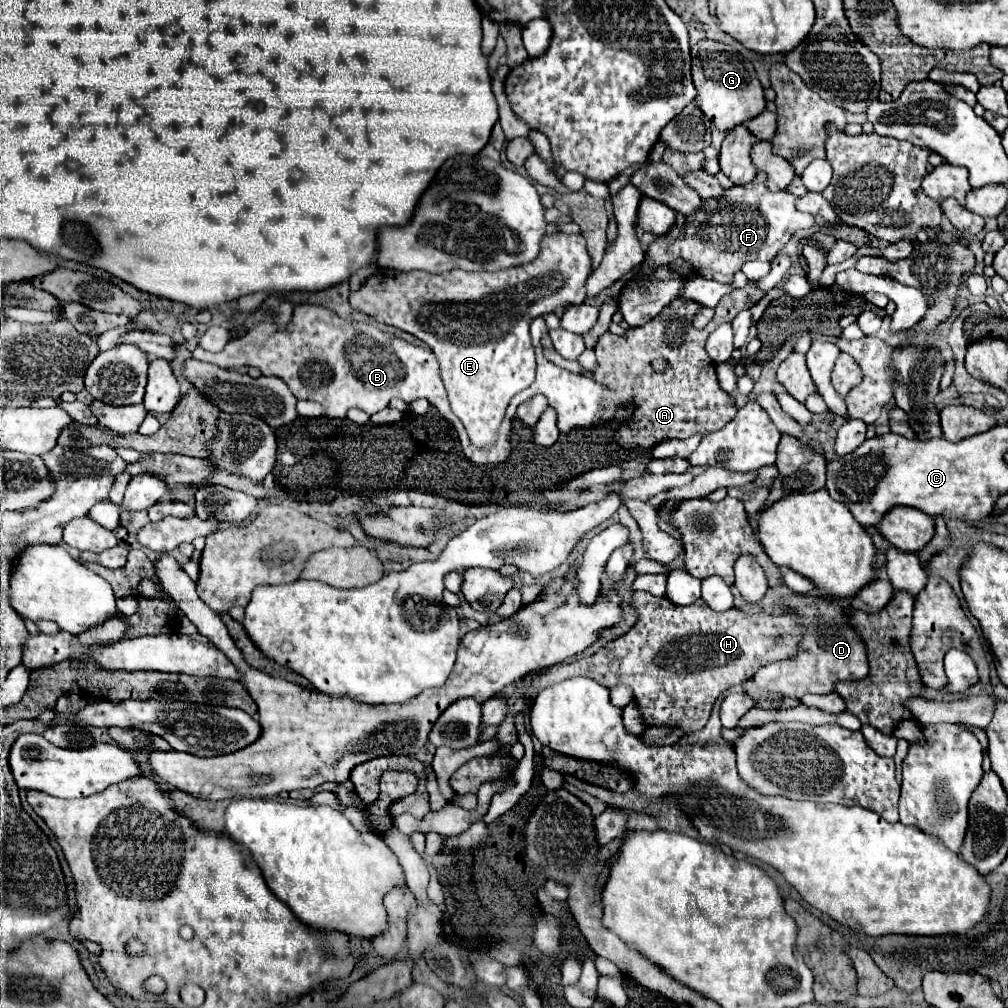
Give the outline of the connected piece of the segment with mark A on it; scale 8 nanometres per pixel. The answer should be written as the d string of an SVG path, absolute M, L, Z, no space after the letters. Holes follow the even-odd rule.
M748 281L744 289L734 289L724 295L716 307L714 319L702 331L694 329L692 317L700 309L694 301L674 299L668 307L662 309L648 325L630 327L624 335L614 335L606 331L594 351L596 351L596 369L592 371L592 379L610 389L612 395L602 405L602 425L608 423L618 409L624 405L632 405L634 411L630 421L620 423L614 437L616 443L628 449L642 447L650 449L664 439L688 439L696 433L708 435L712 431L722 429L728 421L736 417L734 399L720 389L716 379L714 361L708 357L704 343L708 335L722 323L730 323L742 309L750 309L764 297L764 291L756 281ZM666 359L664 371L654 371L652 361Z

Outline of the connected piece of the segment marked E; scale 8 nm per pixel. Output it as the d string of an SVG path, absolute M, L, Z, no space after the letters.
M552 233L540 241L540 257L526 265L508 267L500 271L478 271L470 273L464 269L452 269L446 273L424 273L424 271L396 271L378 269L354 295L350 303L372 315L378 323L398 327L420 341L424 341L440 363L440 377L448 391L448 401L452 411L464 423L472 445L488 447L496 443L498 427L504 419L510 399L526 389L534 381L536 361L530 343L530 323L534 317L564 309L574 303L584 301L584 283L590 275L590 257L586 251L586 241L582 235Z

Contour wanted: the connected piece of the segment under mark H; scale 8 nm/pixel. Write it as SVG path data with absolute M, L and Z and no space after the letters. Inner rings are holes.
M636 591L634 607L640 619L624 637L610 641L594 655L582 657L580 661L574 661L570 665L562 663L532 673L532 677L538 679L538 687L534 683L512 683L500 691L508 705L508 715L504 717L496 733L500 749L490 757L472 759L458 771L454 771L454 775L450 777L450 785L456 795L478 793L480 785L486 781L504 779L504 787L500 791L512 785L512 773L518 765L518 761L508 751L518 741L514 717L518 713L524 713L540 693L540 689L548 685L548 681L542 677L570 679L582 675L592 677L604 687L616 687L618 683L628 685L634 689L634 699L638 701L640 713L648 725L680 725L684 733L692 733L706 725L710 709L722 691L752 679L754 673L766 663L794 657L802 633L800 619L792 613L746 615L740 609L716 613L706 605L704 599L680 607L666 597L654 597L646 591ZM502 747L508 749L502 751Z

